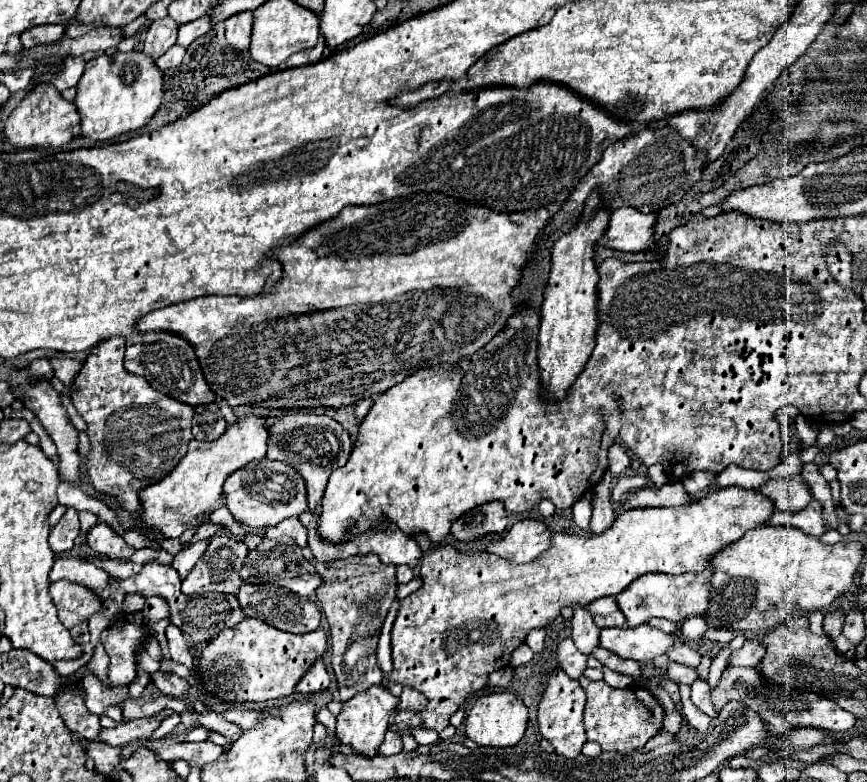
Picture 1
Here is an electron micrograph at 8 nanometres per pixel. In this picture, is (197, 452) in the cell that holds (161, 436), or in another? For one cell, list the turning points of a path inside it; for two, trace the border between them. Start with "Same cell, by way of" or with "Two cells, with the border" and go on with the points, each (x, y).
Two cells, with the border (140, 511), (140, 492), (168, 476), (178, 466), (180, 460), (184, 459), (188, 451), (188, 444), (193, 439)

